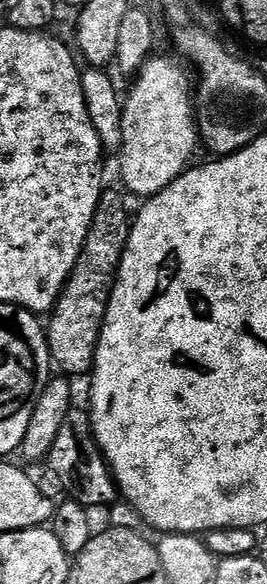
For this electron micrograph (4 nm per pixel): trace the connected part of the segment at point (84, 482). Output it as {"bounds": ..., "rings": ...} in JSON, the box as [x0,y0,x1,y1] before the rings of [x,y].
{"bounds":[46,408,118,508],"rings":[[[72,408],[69,411],[47,454],[46,462],[52,465],[52,470],[60,477],[61,484],[69,490],[68,494],[85,508],[108,506],[118,498],[118,487],[112,476],[112,468],[92,435],[92,420],[87,409]]]}

